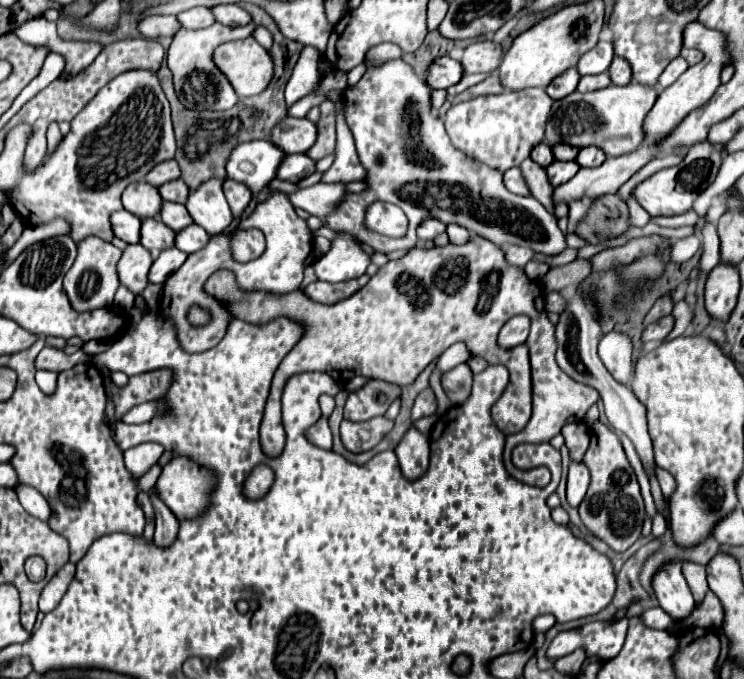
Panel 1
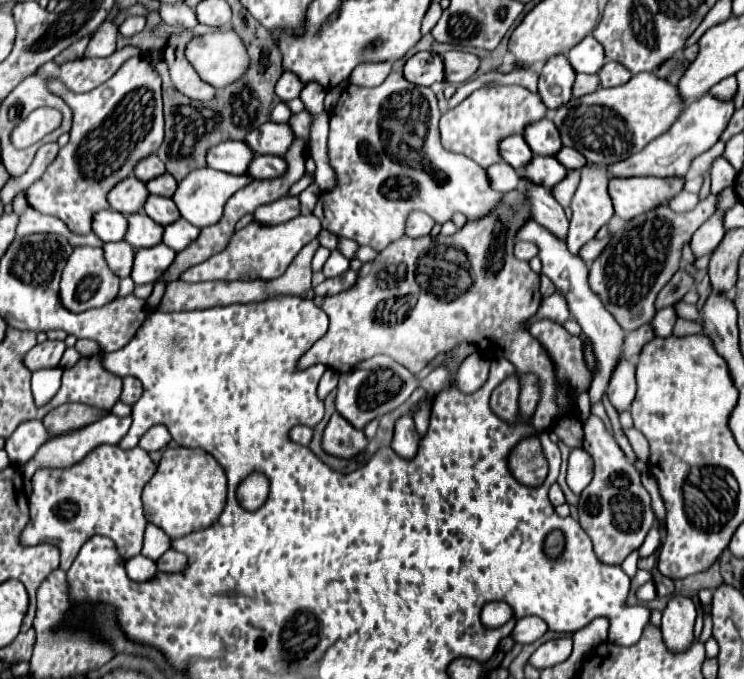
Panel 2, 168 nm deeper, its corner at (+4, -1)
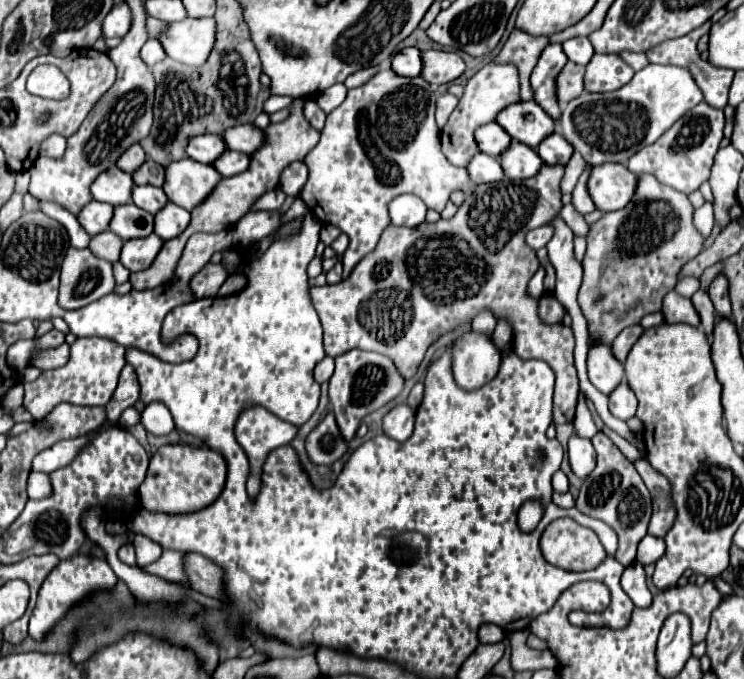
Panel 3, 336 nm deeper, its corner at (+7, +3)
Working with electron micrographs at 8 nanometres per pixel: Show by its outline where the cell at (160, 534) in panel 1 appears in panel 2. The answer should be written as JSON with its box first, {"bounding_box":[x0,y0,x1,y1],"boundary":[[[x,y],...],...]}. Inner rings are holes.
{"bounding_box":[156,547,186,573],"boundary":[[[170,547],[170,549],[156,561],[156,565],[158,565],[158,571],[178,573],[180,569],[184,569],[184,565],[186,565],[186,557],[180,555],[176,549]]]}

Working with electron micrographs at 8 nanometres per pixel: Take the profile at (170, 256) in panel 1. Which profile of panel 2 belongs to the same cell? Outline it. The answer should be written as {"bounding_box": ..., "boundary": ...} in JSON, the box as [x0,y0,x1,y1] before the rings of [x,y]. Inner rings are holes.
{"bounding_box":[132,243,176,285],"boundary":[[[164,243],[148,249],[136,251],[134,259],[134,269],[132,269],[132,280],[136,285],[146,285],[146,283],[156,283],[172,265],[176,259],[176,253],[168,249]]]}

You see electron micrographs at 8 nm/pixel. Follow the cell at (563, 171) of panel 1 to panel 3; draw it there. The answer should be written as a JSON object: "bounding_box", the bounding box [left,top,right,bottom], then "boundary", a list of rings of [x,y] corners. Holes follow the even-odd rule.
{"bounding_box":[499,141,543,179],"boundary":[[[511,141],[509,149],[505,149],[505,153],[501,155],[499,161],[501,161],[501,169],[503,169],[505,177],[509,177],[509,179],[533,177],[543,165],[537,151],[529,149],[527,145],[521,145],[519,141]]]}

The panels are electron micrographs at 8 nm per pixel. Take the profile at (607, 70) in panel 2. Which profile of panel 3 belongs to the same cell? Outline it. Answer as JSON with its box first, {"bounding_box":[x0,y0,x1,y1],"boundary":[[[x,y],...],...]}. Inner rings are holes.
{"bounding_box":[585,55,635,93],"boundary":[[[593,55],[585,69],[585,91],[607,93],[631,81],[635,71],[619,55]]]}

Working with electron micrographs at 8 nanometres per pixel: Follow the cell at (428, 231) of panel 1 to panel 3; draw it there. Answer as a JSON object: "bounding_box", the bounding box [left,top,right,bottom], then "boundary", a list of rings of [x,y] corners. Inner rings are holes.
{"bounding_box":[389,195,425,227],"boundary":[[[401,195],[389,203],[391,225],[417,227],[425,221],[425,203],[417,195]]]}

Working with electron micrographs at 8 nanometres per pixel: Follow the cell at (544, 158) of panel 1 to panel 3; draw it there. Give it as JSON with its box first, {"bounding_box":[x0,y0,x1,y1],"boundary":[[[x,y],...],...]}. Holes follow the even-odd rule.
{"bounding_box":[475,123,511,157],"boundary":[[[497,123],[481,125],[481,129],[477,129],[475,137],[477,137],[479,149],[489,153],[491,157],[499,157],[509,147],[509,141],[511,141],[511,137]]]}

